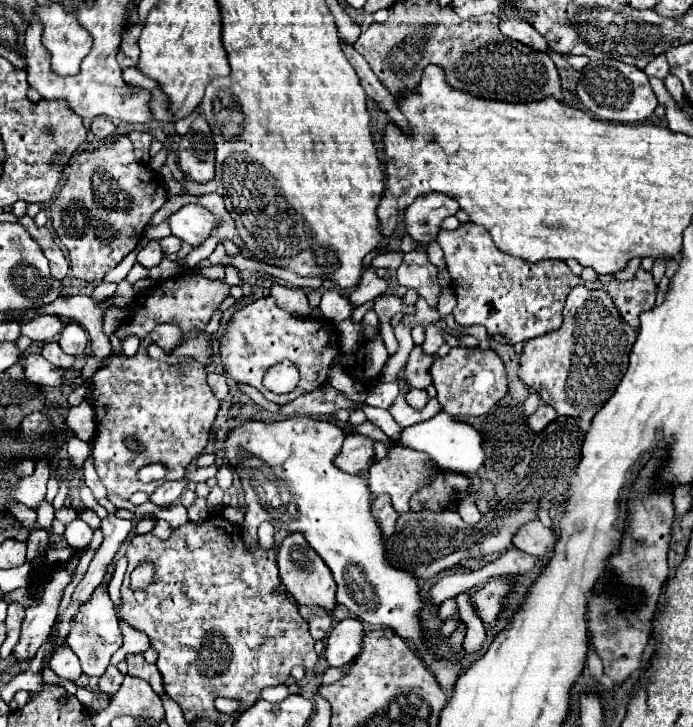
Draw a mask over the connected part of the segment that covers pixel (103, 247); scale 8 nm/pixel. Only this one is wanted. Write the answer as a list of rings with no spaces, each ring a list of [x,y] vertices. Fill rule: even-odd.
[[[127,136],[111,148],[79,152],[69,164],[65,184],[49,202],[53,228],[69,252],[71,274],[85,282],[101,282],[143,238],[153,214],[167,200],[167,184],[159,172],[135,160]]]

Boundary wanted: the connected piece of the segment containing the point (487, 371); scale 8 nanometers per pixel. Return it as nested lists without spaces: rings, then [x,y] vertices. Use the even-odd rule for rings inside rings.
[[[451,348],[449,356],[445,358],[435,356],[431,376],[441,410],[449,412],[455,420],[465,416],[483,416],[507,394],[505,364],[493,350]]]

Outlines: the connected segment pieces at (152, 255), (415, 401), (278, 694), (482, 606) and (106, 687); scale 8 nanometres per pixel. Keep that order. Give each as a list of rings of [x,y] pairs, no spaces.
[[[151,240],[151,242],[137,254],[137,262],[139,262],[143,268],[153,268],[153,266],[157,266],[161,260],[163,260],[163,252],[161,252],[161,246],[159,246],[157,240]]]
[[[411,388],[409,396],[411,396],[411,406],[413,406],[415,410],[423,410],[425,404],[427,404],[427,400],[429,400],[427,392],[425,392],[425,390],[417,390],[417,388]]]
[[[281,684],[275,687],[265,688],[261,692],[261,698],[271,703],[282,702],[289,695],[290,692],[288,686],[286,686],[285,684]]]
[[[493,578],[479,592],[471,596],[477,614],[485,626],[497,622],[497,616],[503,610],[503,600],[509,594],[509,590],[511,590],[511,582],[507,578]]]
[[[109,666],[107,672],[99,678],[99,688],[101,688],[101,692],[113,696],[115,692],[119,692],[121,682],[123,682],[123,674],[117,670],[117,666]]]

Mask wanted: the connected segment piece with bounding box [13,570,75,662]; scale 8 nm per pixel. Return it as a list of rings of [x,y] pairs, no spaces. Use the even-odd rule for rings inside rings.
[[[73,570],[55,572],[45,584],[43,596],[35,598],[35,602],[27,608],[23,624],[21,624],[19,642],[13,648],[13,656],[17,662],[31,660],[49,638],[55,616],[57,616],[57,608],[63,598],[63,590],[73,580],[73,574],[75,574]]]

